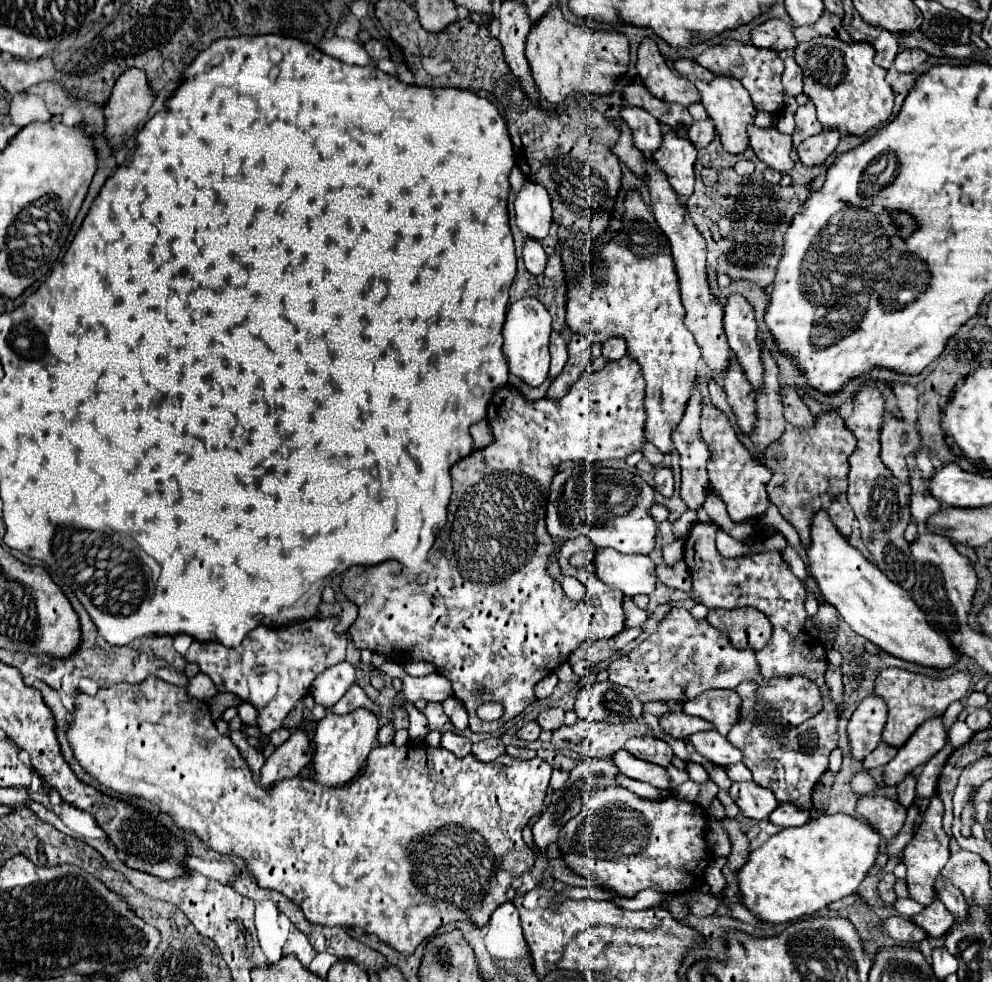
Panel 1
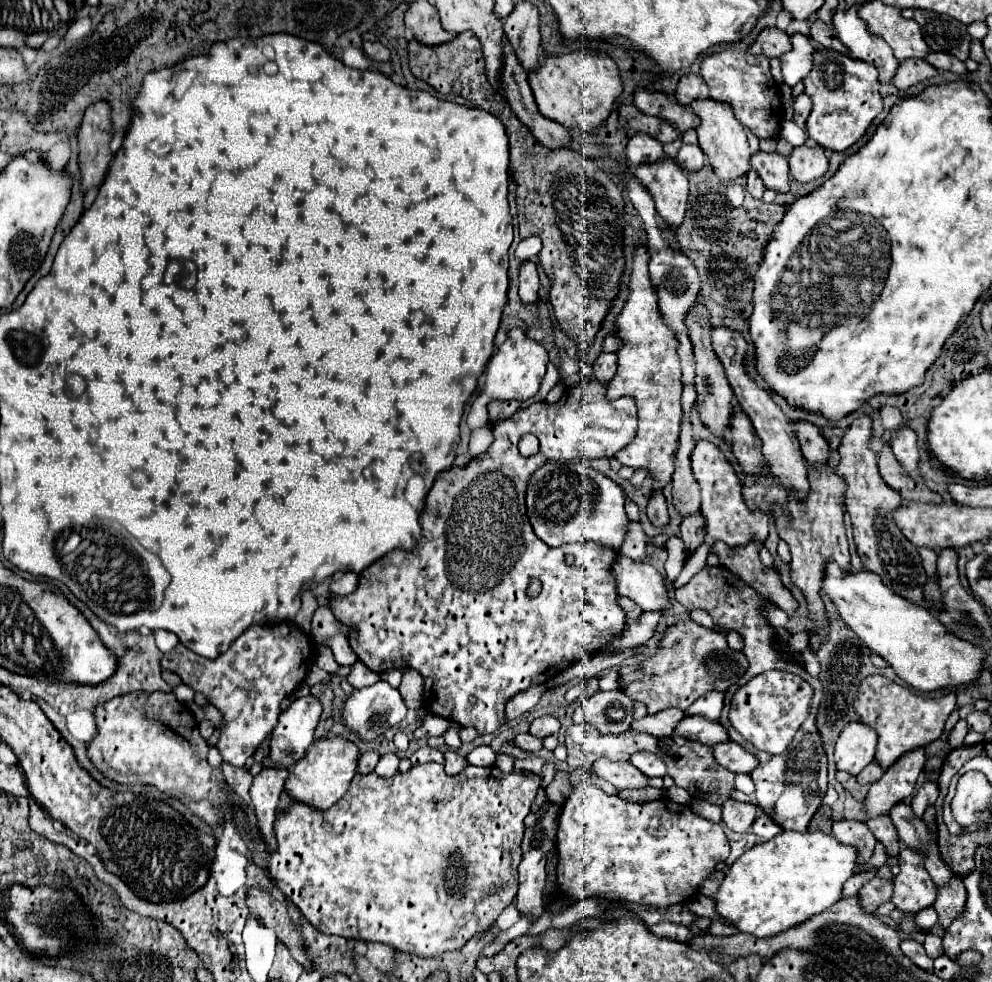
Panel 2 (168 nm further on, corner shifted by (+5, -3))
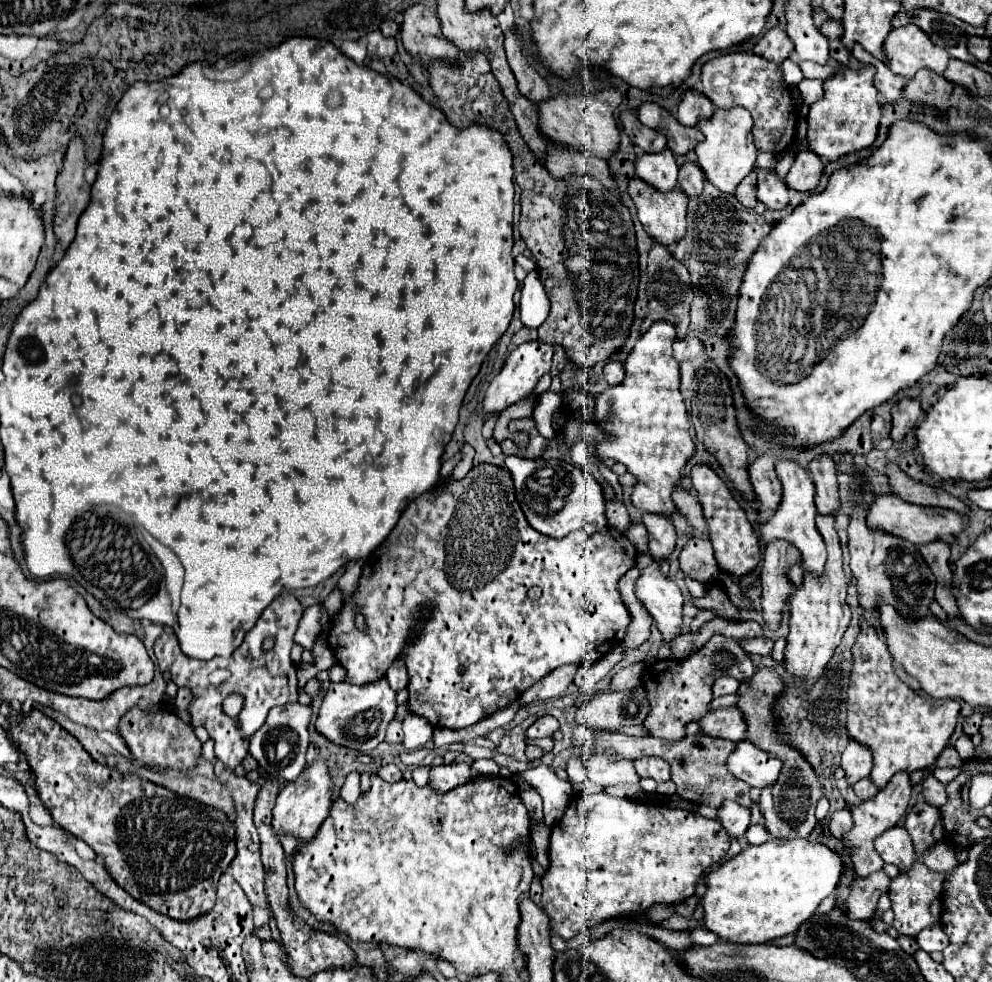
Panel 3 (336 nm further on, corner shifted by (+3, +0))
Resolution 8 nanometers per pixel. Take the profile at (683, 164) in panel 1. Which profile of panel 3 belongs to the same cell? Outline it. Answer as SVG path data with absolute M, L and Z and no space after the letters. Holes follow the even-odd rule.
M634 177L628 183L628 193L634 199L638 219L650 237L662 245L670 245L684 237L688 197L680 189L658 193L650 183Z

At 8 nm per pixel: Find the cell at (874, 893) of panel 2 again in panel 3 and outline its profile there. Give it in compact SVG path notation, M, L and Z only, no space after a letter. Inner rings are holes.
M884 871L856 879L852 883L852 891L846 901L848 915L852 919L870 919L876 911L876 903L880 895L888 893L888 885L890 885L890 877Z

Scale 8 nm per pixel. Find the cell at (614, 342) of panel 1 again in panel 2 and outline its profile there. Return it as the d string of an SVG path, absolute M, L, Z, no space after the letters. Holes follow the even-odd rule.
M600 354L594 364L594 374L596 380L610 382L616 374L616 354Z

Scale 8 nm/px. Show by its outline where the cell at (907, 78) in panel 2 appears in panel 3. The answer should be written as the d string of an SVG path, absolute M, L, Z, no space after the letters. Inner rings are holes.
M920 69L908 83L906 89L902 89L902 97L906 97L910 103L924 103L938 109L946 109L948 95L952 93L954 83L946 81L940 73L930 73L930 69Z

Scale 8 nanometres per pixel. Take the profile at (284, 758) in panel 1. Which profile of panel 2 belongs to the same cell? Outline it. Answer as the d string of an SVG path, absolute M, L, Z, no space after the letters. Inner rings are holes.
M262 770L250 788L250 798L254 804L254 812L258 818L258 830L266 844L268 852L276 850L276 836L274 836L274 820L276 820L276 808L278 798L282 794L284 782L288 778L288 772L280 770Z

